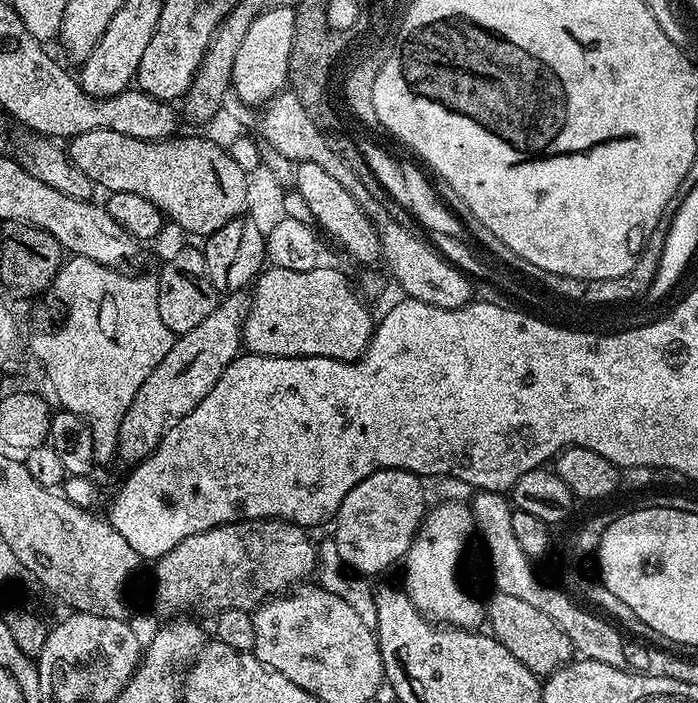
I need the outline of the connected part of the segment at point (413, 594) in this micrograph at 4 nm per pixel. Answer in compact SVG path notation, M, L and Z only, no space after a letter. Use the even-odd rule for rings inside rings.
M467 503L464 504L440 504L437 508L429 507L424 520L420 524L420 530L412 540L408 552L402 561L404 567L403 591L407 592L415 608L429 620L439 622L444 626L454 629L476 630L482 624L482 604L475 600L470 593L464 589L460 581L460 559L464 556L464 547L468 539L474 536L474 525L472 522L472 510Z

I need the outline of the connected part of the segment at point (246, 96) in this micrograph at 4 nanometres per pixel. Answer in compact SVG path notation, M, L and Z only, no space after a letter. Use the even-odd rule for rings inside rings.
M295 7L274 8L258 14L246 30L246 38L234 54L234 70L230 88L241 101L251 106L263 106L289 83L288 63L291 60L292 44L295 42Z

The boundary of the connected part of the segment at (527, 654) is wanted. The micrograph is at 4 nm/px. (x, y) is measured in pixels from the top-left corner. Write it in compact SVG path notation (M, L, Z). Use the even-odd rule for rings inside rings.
M493 591L491 595L488 604L486 600L486 624L492 627L489 628L490 635L502 642L502 646L506 646L506 650L510 650L510 654L514 654L514 658L526 666L526 670L547 678L573 659L574 649L570 638L566 638L563 630L551 618L546 618L542 610L513 598L511 594Z

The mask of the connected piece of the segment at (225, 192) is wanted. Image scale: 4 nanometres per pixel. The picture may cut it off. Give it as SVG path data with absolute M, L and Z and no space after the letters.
M99 128L98 130L86 130L86 134L78 134L71 137L67 141L66 151L68 158L74 166L78 166L78 170L82 170L82 174L86 174L86 178L90 178L93 185L105 188L105 193L111 194L114 192L125 192L126 194L138 194L142 198L146 198L146 202L152 202L154 206L158 206L158 210L163 212L169 221L172 220L184 232L193 232L199 238L207 238L212 233L218 231L222 226L226 226L226 222L243 217L245 215L246 204L246 184L247 171L242 166L236 163L231 156L229 149L220 148L214 142L207 139L204 134L198 136L183 136L177 135L175 138L166 140L139 140L138 138L130 138L126 134L118 134L118 130L110 130L109 128Z

